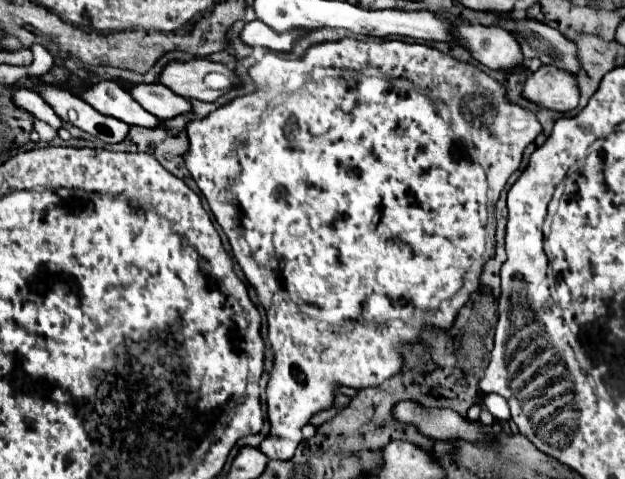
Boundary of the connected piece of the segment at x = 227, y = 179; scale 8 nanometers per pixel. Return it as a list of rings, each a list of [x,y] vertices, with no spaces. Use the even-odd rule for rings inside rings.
[[[344,38],[336,42],[325,42],[321,44],[313,45],[313,48],[308,48],[305,56],[303,58],[299,58],[297,60],[287,60],[287,58],[279,58],[279,54],[273,54],[273,52],[266,52],[265,56],[259,61],[257,66],[253,66],[251,68],[251,78],[255,80],[255,84],[257,84],[257,92],[255,94],[249,94],[249,96],[243,96],[243,98],[237,98],[237,100],[233,100],[231,104],[227,104],[227,106],[223,106],[223,108],[219,108],[219,110],[215,110],[213,114],[209,114],[207,118],[203,118],[203,120],[193,120],[193,122],[189,122],[189,126],[187,126],[187,134],[189,134],[189,142],[191,142],[191,150],[189,150],[189,154],[187,154],[187,170],[191,172],[191,176],[193,176],[193,180],[197,182],[197,186],[199,186],[199,190],[201,190],[201,194],[205,196],[205,200],[209,202],[209,206],[211,206],[211,210],[213,210],[213,214],[215,214],[215,220],[221,228],[223,228],[223,232],[225,232],[225,236],[227,236],[227,240],[229,240],[229,244],[231,244],[231,248],[233,248],[233,256],[235,256],[235,260],[237,260],[237,264],[241,266],[241,270],[245,272],[245,276],[247,276],[247,280],[249,280],[249,284],[255,288],[255,292],[259,294],[259,302],[261,302],[261,306],[265,308],[265,312],[267,312],[267,322],[269,322],[269,342],[271,342],[271,348],[273,348],[273,356],[275,356],[275,362],[273,362],[273,372],[271,372],[271,382],[269,382],[269,388],[267,388],[267,398],[269,398],[269,402],[267,402],[267,408],[269,408],[269,424],[271,424],[271,430],[269,430],[269,436],[261,442],[261,446],[259,446],[259,450],[269,458],[269,460],[289,460],[289,458],[293,458],[293,454],[295,454],[295,450],[297,450],[297,446],[301,444],[301,440],[303,440],[303,436],[301,436],[301,428],[309,422],[309,418],[315,414],[315,412],[319,412],[319,410],[325,410],[325,408],[331,408],[331,404],[333,404],[333,394],[337,394],[339,392],[339,386],[349,386],[349,388],[369,388],[369,386],[379,386],[383,380],[387,380],[387,378],[391,378],[393,374],[397,374],[397,370],[401,370],[401,354],[399,354],[399,348],[401,346],[407,346],[407,344],[413,344],[415,340],[417,340],[417,336],[421,334],[421,330],[427,326],[427,324],[435,324],[437,328],[451,328],[453,326],[453,322],[455,322],[455,316],[457,316],[457,310],[469,300],[469,296],[473,294],[473,292],[477,292],[479,290],[479,274],[481,274],[481,268],[483,268],[483,262],[485,262],[485,250],[489,250],[489,246],[495,246],[495,240],[493,240],[493,236],[495,236],[495,216],[491,214],[491,210],[489,210],[489,206],[493,208],[495,206],[495,202],[497,202],[497,198],[499,198],[499,192],[501,190],[497,190],[497,188],[503,188],[505,186],[505,182],[507,182],[507,178],[505,176],[511,176],[513,174],[513,170],[517,170],[519,168],[519,164],[521,164],[521,158],[523,158],[523,150],[535,140],[535,136],[541,132],[541,124],[539,124],[539,120],[535,118],[535,114],[531,112],[531,110],[527,110],[527,108],[519,108],[519,106],[515,106],[515,104],[511,104],[511,102],[507,102],[507,98],[505,98],[505,94],[503,94],[503,86],[501,84],[497,84],[495,80],[491,80],[489,76],[485,76],[481,70],[477,70],[477,66],[471,66],[471,64],[465,64],[465,62],[459,62],[459,60],[455,60],[455,58],[451,58],[449,54],[443,54],[443,52],[439,52],[439,50],[435,50],[435,48],[429,48],[429,46],[423,46],[423,44],[403,44],[403,42],[369,42],[369,40],[357,40],[353,38]],[[369,64],[375,68],[375,71],[371,71],[368,69]],[[355,72],[359,72],[358,77],[350,77],[350,75]],[[431,100],[439,100],[439,102],[443,102],[449,110],[453,110],[453,106],[458,107],[459,110],[453,110],[453,112],[461,112],[462,108],[465,108],[465,116],[469,116],[469,126],[471,126],[471,134],[469,134],[469,142],[467,140],[463,140],[465,144],[467,144],[467,148],[469,148],[469,152],[471,154],[467,154],[467,148],[457,140],[457,136],[455,136],[455,132],[451,130],[451,122],[447,122],[447,120],[443,120],[443,118],[439,118],[437,116],[437,112],[435,112],[435,108],[433,108],[433,104],[431,104]],[[469,156],[471,156],[471,160],[475,162],[477,160],[477,164],[481,164],[485,170],[491,170],[493,172],[493,186],[489,188],[489,184],[487,184],[487,176],[485,176],[485,172],[483,172],[483,168],[481,166],[477,166],[477,164],[473,164],[471,160],[469,160]],[[391,320],[401,320],[401,326],[396,326],[394,329],[383,329],[389,328],[389,326],[384,326],[383,324],[387,324],[387,322],[391,322]]]

